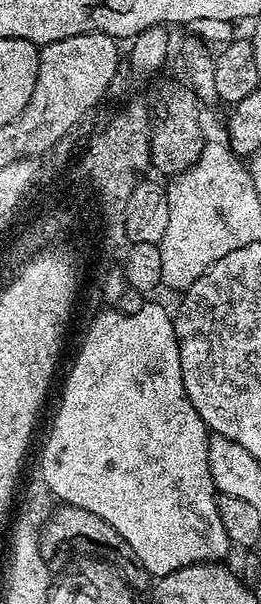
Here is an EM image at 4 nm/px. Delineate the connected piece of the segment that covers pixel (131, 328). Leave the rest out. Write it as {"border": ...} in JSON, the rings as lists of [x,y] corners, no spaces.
{"border":[[[146,302],[143,310],[135,314],[127,314],[118,310],[105,310],[101,312],[89,324],[89,333],[85,336],[85,345],[77,352],[73,360],[73,369],[65,380],[65,389],[61,392],[61,405],[57,408],[57,417],[53,420],[53,429],[45,440],[45,449],[41,452],[41,476],[49,487],[53,496],[58,496],[61,504],[79,506],[83,510],[91,510],[91,514],[99,514],[103,522],[111,522],[131,546],[135,558],[149,571],[150,577],[160,578],[171,574],[180,568],[186,568],[192,564],[207,564],[221,562],[225,555],[231,552],[231,545],[227,538],[227,530],[223,530],[223,522],[219,518],[219,506],[217,487],[211,478],[211,466],[207,464],[207,450],[209,449],[209,437],[211,435],[204,422],[199,418],[195,406],[191,406],[191,398],[187,398],[187,390],[183,386],[183,374],[179,366],[179,342],[175,334],[173,316],[161,304]]]}

